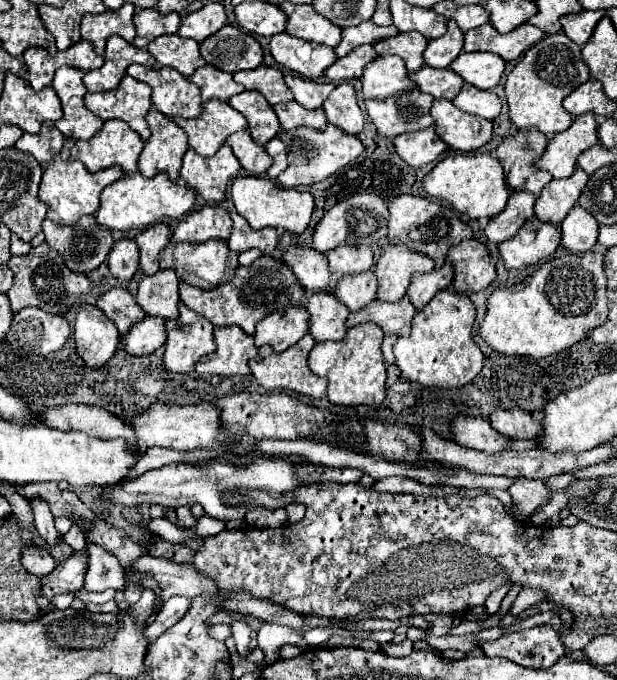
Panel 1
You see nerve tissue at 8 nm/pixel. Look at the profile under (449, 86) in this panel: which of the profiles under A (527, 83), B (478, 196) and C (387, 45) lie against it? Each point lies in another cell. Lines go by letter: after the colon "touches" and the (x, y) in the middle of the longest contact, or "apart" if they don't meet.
A: apart
B: apart
C: touches (416, 71)

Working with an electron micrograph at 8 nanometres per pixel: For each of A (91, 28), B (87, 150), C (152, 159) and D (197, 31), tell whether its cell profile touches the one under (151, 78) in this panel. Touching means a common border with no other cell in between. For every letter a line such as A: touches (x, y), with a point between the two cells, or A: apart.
A: apart
B: apart
C: touches (162, 113)
D: apart

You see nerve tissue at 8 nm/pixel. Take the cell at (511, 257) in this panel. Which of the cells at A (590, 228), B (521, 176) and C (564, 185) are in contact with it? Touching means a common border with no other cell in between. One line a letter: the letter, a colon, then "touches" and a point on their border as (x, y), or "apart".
A: touches (560, 234)
B: apart
C: touches (547, 221)

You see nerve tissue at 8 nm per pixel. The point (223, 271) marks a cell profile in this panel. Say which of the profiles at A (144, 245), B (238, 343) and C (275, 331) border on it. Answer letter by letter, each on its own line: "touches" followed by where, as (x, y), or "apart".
A: touches (160, 254)
B: apart
C: apart

